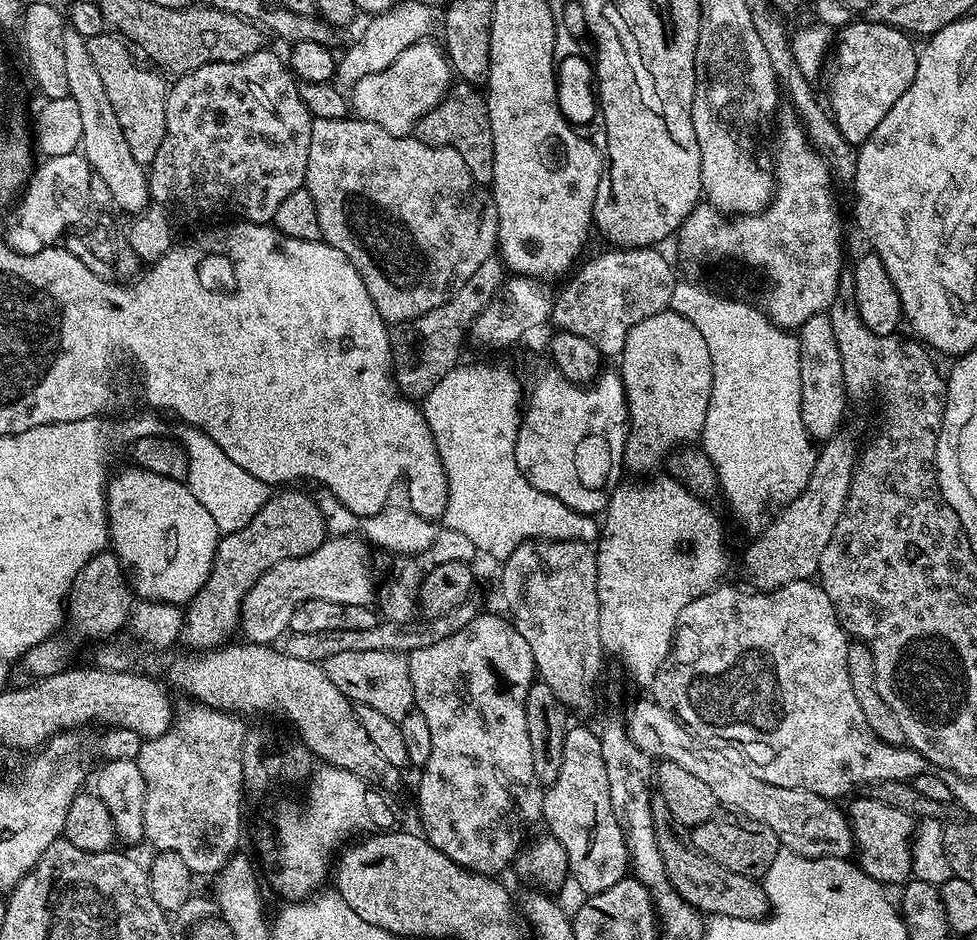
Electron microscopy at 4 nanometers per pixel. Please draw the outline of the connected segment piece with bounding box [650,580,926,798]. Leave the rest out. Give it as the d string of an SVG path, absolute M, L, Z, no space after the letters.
M795 580L772 592L747 590L739 592L736 588L717 586L707 592L702 598L690 602L682 614L678 614L676 628L672 631L672 648L668 657L662 662L659 672L656 673L654 683L651 685L651 695L656 703L675 716L689 732L697 734L708 742L724 742L720 740L733 740L741 744L742 755L757 773L763 775L767 784L786 786L787 788L801 788L819 796L840 798L843 792L856 788L859 784L871 786L879 780L907 780L912 781L918 774L926 770L926 761L919 752L907 746L887 744L878 739L874 730L866 722L866 714L862 714L862 706L858 706L858 698L854 698L854 686L850 686L848 673L848 645L849 637L846 635L844 625L836 614L836 607L819 583L812 580Z

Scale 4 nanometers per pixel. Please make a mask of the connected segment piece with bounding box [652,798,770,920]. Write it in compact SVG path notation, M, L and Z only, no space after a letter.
M659 798L653 799L652 817L656 820L658 850L662 854L666 874L677 894L683 897L689 905L709 917L725 916L743 920L763 920L769 915L770 905L763 883L757 882L751 876L734 874L734 870L726 870L726 866L722 866L709 856L703 856L702 853L696 851L691 843L684 841L683 844L676 837L675 830L677 831L677 829L669 817L666 806Z

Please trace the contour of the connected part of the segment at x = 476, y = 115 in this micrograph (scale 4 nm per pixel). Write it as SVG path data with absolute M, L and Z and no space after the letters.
M453 83L441 101L417 121L414 135L424 144L458 150L477 184L488 186L494 178L494 134L490 130L488 101L476 92L479 91L473 85Z

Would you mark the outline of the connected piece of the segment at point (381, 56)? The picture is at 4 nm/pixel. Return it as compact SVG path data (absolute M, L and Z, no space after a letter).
M397 3L386 12L373 15L365 26L364 33L339 57L336 65L335 79L341 85L353 86L366 75L377 74L390 66L398 54L407 47L414 46L420 41L427 41L431 32L438 28L438 12L428 4L400 4Z

